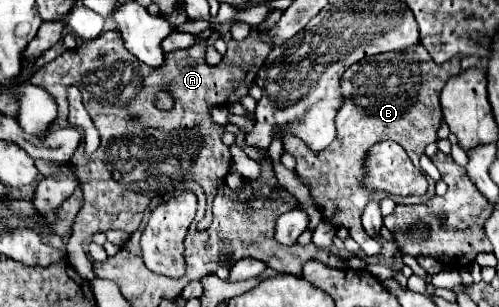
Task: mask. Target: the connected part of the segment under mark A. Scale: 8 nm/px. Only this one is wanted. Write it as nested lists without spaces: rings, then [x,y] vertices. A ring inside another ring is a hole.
[[[250,30],[242,42],[228,42],[228,50],[216,66],[206,62],[206,44],[206,40],[200,40],[190,48],[168,52],[164,64],[152,68],[124,48],[120,32],[102,32],[98,38],[86,40],[74,50],[66,50],[32,74],[30,84],[48,90],[56,100],[58,116],[52,122],[52,130],[66,128],[66,86],[74,84],[80,88],[86,112],[100,132],[100,146],[90,156],[90,164],[82,156],[82,148],[78,148],[66,164],[84,192],[84,206],[78,212],[74,232],[66,245],[69,264],[83,278],[91,281],[96,277],[92,261],[82,255],[86,243],[96,232],[124,230],[132,234],[138,230],[146,206],[154,196],[154,192],[146,192],[146,180],[174,180],[180,174],[182,178],[190,176],[192,182],[204,188],[208,198],[204,218],[210,220],[202,218],[198,228],[204,230],[212,224],[212,202],[218,186],[224,184],[226,174],[230,172],[232,154],[230,146],[222,142],[224,130],[212,120],[210,108],[230,106],[248,96],[272,44],[264,42],[260,32]],[[162,90],[174,96],[172,110],[160,110],[154,104],[156,94]]]

